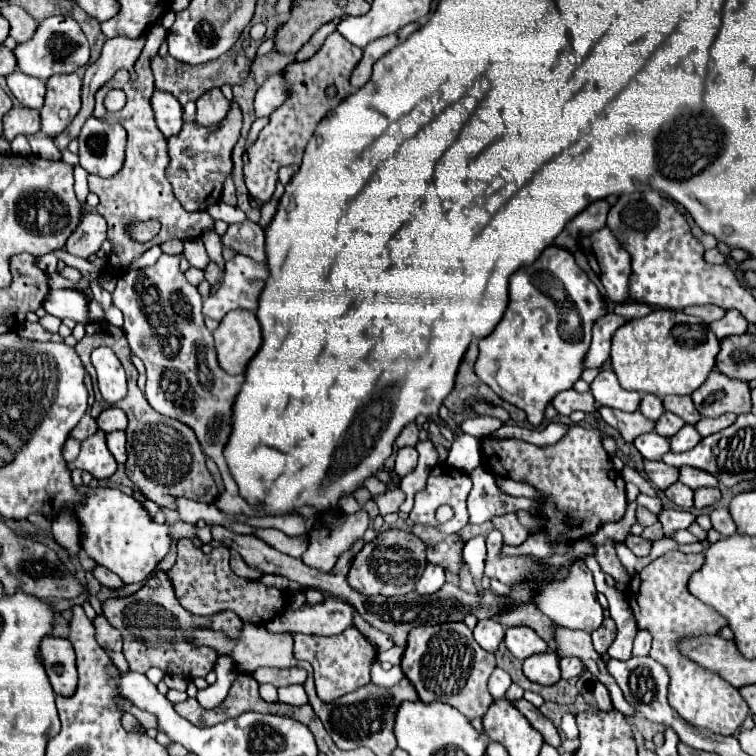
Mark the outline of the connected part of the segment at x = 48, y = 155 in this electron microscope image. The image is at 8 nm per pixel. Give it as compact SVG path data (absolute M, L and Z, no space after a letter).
M44 134L30 136L30 144L32 144L32 152L36 156L46 158L46 160L60 160L60 150L54 148L54 144Z

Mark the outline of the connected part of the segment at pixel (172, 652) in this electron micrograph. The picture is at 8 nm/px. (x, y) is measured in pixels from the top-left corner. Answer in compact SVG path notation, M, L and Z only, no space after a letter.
M154 570L150 580L132 596L108 598L102 602L102 614L110 624L122 632L124 638L124 658L130 670L146 672L156 666L166 674L182 676L186 680L196 676L206 676L216 664L216 652L208 646L196 646L188 640L198 628L224 632L230 638L238 636L238 616L234 612L216 612L212 616L194 616L180 606L172 592L172 580L164 570Z

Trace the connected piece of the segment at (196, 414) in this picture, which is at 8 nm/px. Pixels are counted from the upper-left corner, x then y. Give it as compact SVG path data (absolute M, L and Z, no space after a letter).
M162 254L154 266L118 276L112 300L124 314L122 328L132 354L136 354L146 366L148 380L144 394L150 406L164 416L188 424L196 432L204 454L216 462L226 486L224 494L218 496L216 506L224 512L258 514L240 498L222 456L232 424L232 402L244 376L230 376L218 366L212 332L204 326L202 296L178 270L180 260L182 254Z

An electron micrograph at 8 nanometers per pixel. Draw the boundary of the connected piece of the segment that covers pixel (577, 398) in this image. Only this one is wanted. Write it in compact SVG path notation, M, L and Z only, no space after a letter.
M564 390L552 398L552 406L558 410L558 414L564 414L564 416L570 416L574 410L592 412L594 410L594 396L590 392L578 394L576 390Z

